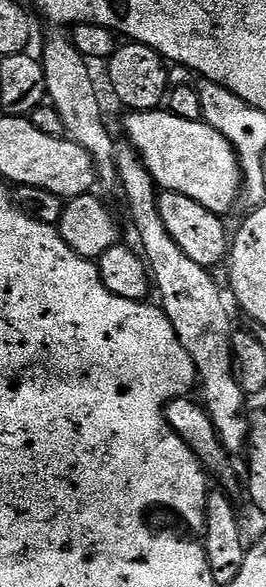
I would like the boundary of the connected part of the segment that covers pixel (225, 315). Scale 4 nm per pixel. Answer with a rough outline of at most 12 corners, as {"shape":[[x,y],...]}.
{"shape":[[133,145],[117,182],[157,300],[198,369],[227,454],[250,433],[215,274],[168,235]]}

